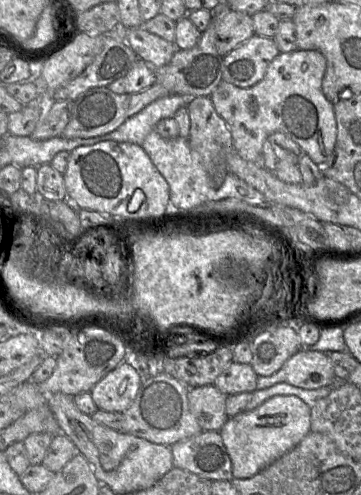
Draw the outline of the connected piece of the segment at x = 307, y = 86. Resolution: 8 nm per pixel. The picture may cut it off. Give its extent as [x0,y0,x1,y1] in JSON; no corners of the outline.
[210,50,337,167]

